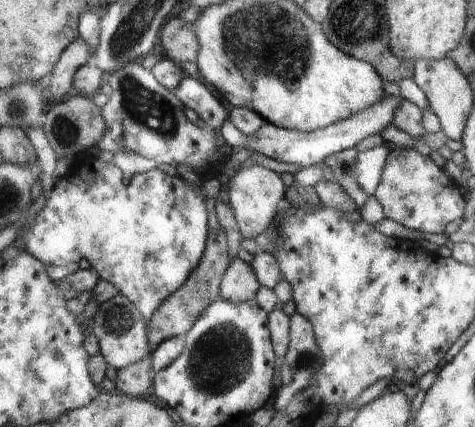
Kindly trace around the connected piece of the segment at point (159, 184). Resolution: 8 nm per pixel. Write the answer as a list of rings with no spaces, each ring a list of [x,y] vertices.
[[[86,159],[86,165],[82,163],[80,169],[76,171],[70,171],[68,175],[64,175],[60,179],[60,183],[56,183],[49,193],[44,207],[36,215],[36,219],[31,225],[26,225],[26,231],[19,231],[20,235],[24,238],[26,250],[32,254],[37,260],[40,260],[45,265],[70,265],[70,263],[76,263],[86,259],[89,263],[90,269],[99,275],[100,280],[104,280],[115,285],[119,290],[119,293],[123,296],[127,296],[129,300],[138,308],[140,314],[147,322],[146,330],[150,331],[149,321],[153,317],[156,310],[159,309],[162,303],[168,297],[175,293],[181,285],[186,283],[188,276],[192,273],[192,270],[200,263],[204,250],[206,249],[206,240],[208,237],[208,216],[206,205],[204,205],[204,199],[198,197],[198,193],[188,185],[186,180],[183,180],[179,175],[173,176],[164,172],[159,168],[154,168],[150,171],[143,172],[141,174],[135,174],[130,183],[124,183],[124,176],[120,168],[114,161],[103,162],[99,159]]]

